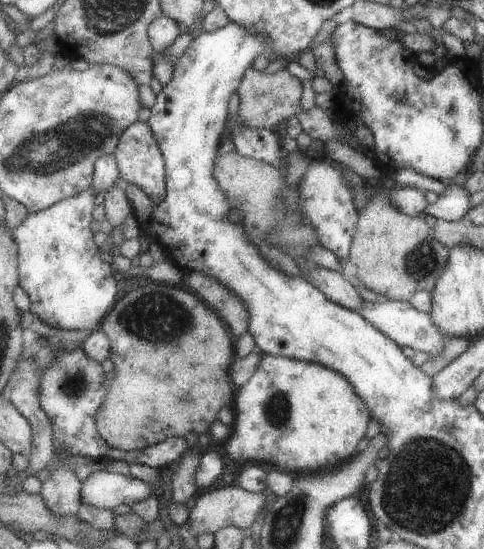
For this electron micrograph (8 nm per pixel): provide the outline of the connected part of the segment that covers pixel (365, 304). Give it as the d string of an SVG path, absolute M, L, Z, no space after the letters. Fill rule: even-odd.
M362 299L357 313L398 346L408 346L408 348L413 348L415 352L426 352L431 357L440 354L443 349L445 338L437 329L430 315L416 310L406 301L388 299L387 301L374 302Z

